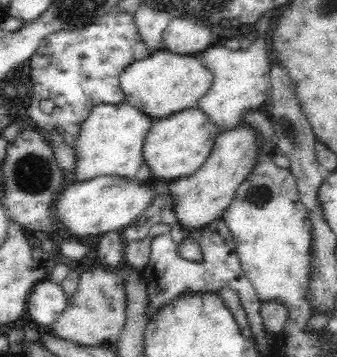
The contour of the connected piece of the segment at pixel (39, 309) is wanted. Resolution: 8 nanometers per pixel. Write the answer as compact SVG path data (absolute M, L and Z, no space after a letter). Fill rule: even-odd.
M50 279L38 282L28 295L26 301L27 320L51 327L65 311L68 296L59 283Z

